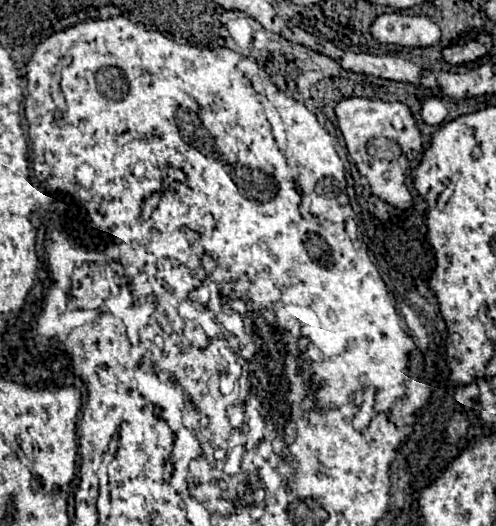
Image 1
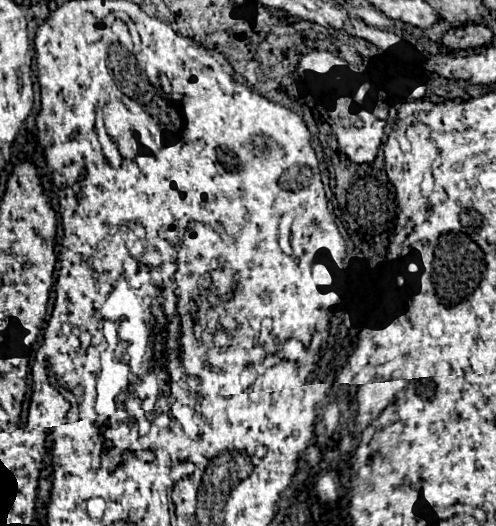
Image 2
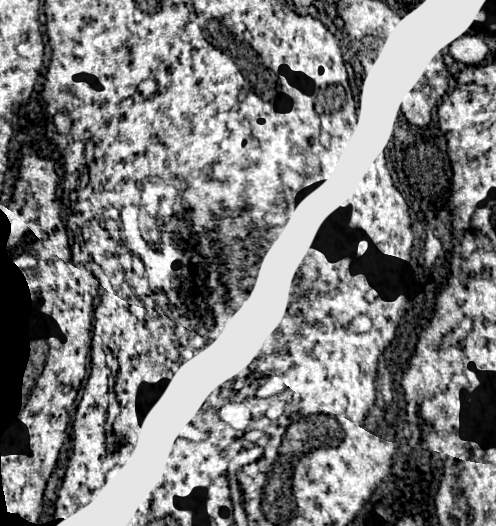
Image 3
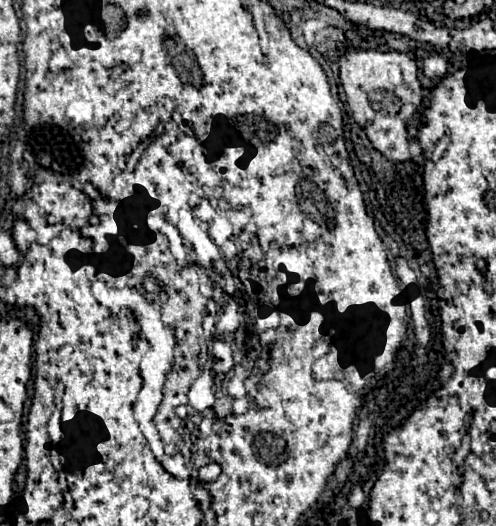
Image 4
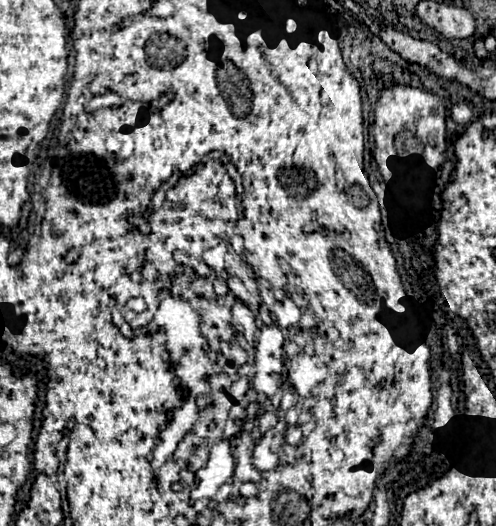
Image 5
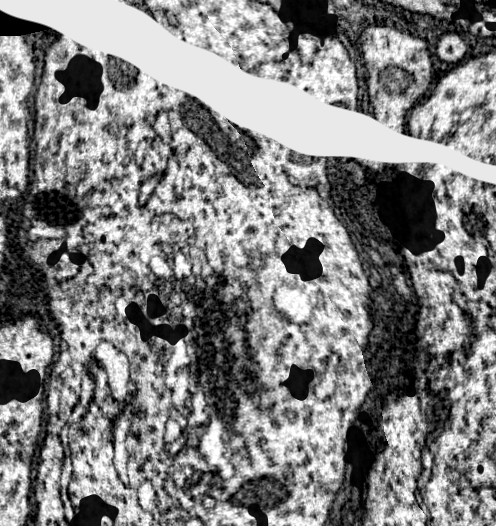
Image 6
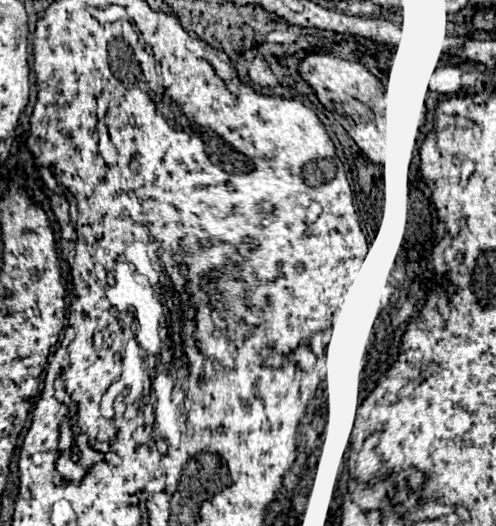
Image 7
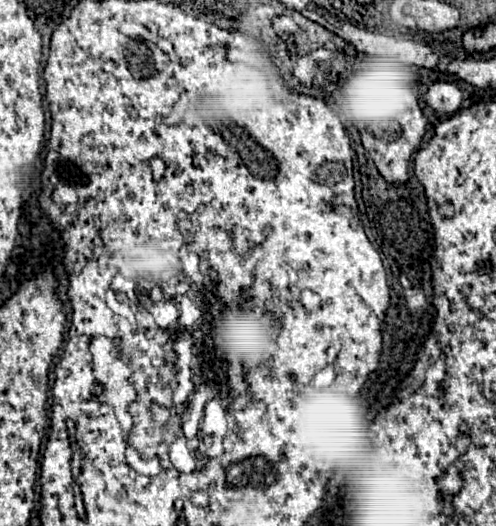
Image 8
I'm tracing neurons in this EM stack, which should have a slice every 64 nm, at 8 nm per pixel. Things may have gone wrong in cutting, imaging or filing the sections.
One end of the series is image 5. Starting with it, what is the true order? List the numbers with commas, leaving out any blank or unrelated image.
5, 4, 1, 6, 8, 3, 7, 2

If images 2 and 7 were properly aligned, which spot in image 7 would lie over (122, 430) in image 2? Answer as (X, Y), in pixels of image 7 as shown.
(94, 437)

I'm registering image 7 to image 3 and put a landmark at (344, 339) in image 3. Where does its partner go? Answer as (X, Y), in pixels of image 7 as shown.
(281, 380)

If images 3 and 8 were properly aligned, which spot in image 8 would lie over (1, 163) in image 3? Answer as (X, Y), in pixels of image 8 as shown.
(10, 233)

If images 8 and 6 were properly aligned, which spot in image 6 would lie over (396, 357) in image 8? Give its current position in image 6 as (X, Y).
(375, 335)

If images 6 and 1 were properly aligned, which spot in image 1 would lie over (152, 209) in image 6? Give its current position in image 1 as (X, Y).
(156, 225)

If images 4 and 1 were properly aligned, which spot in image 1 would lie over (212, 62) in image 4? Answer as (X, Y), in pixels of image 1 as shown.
(216, 118)

